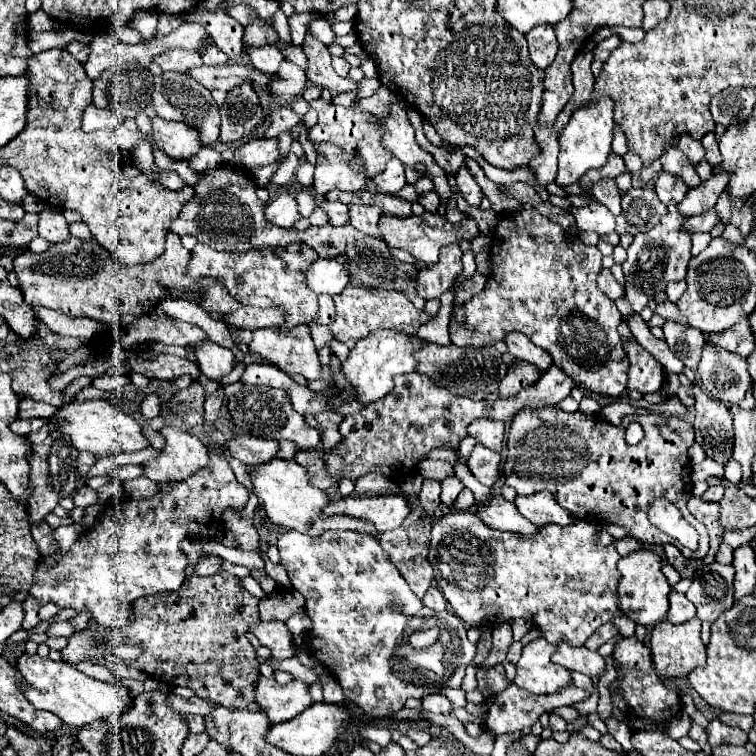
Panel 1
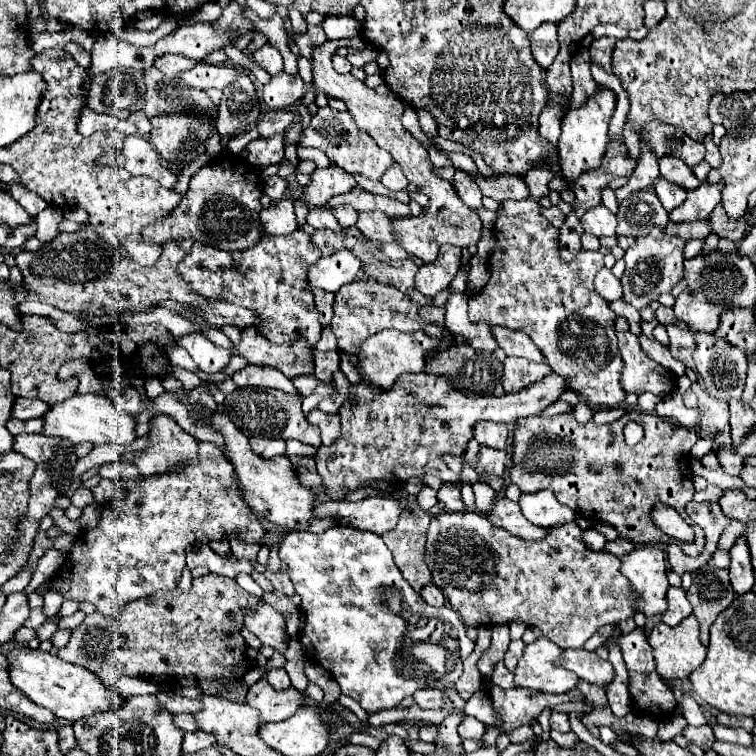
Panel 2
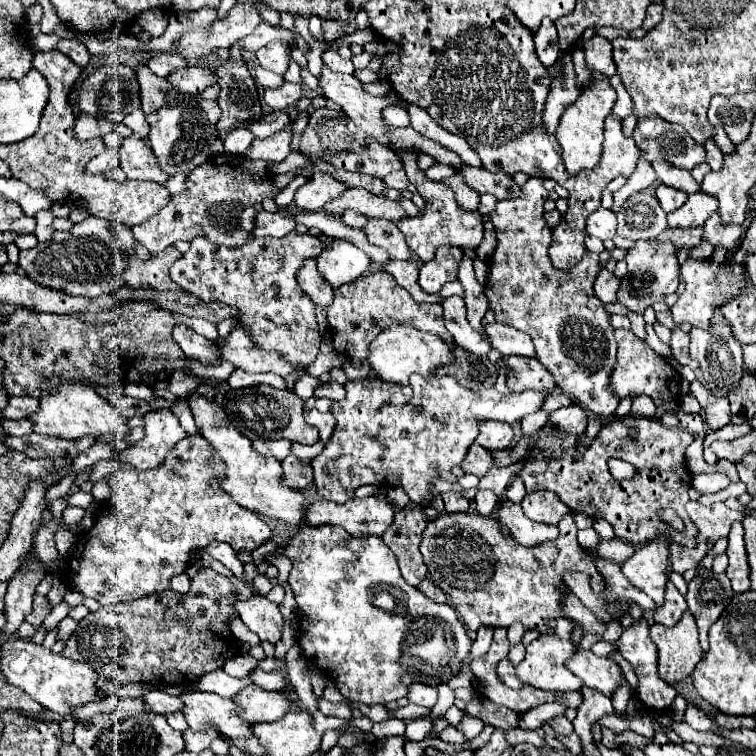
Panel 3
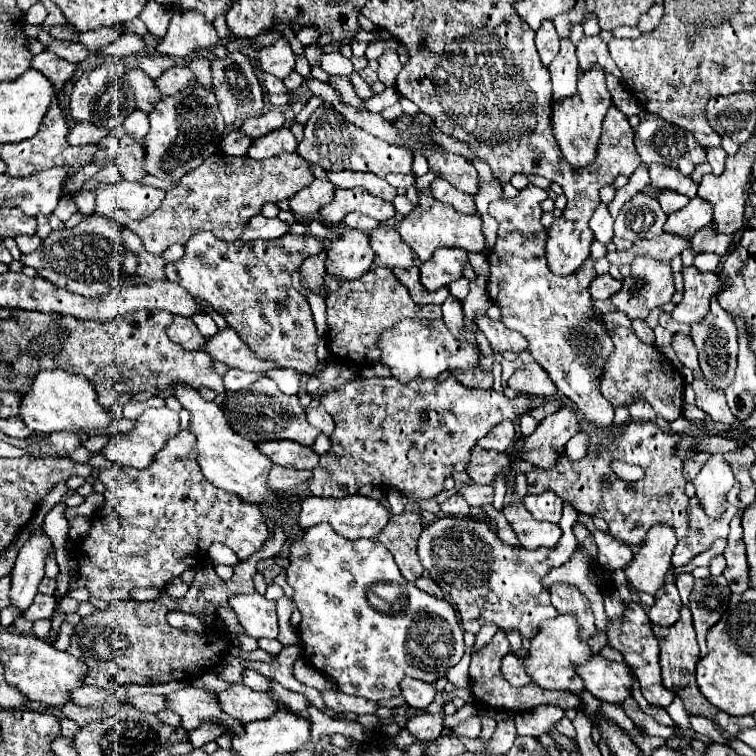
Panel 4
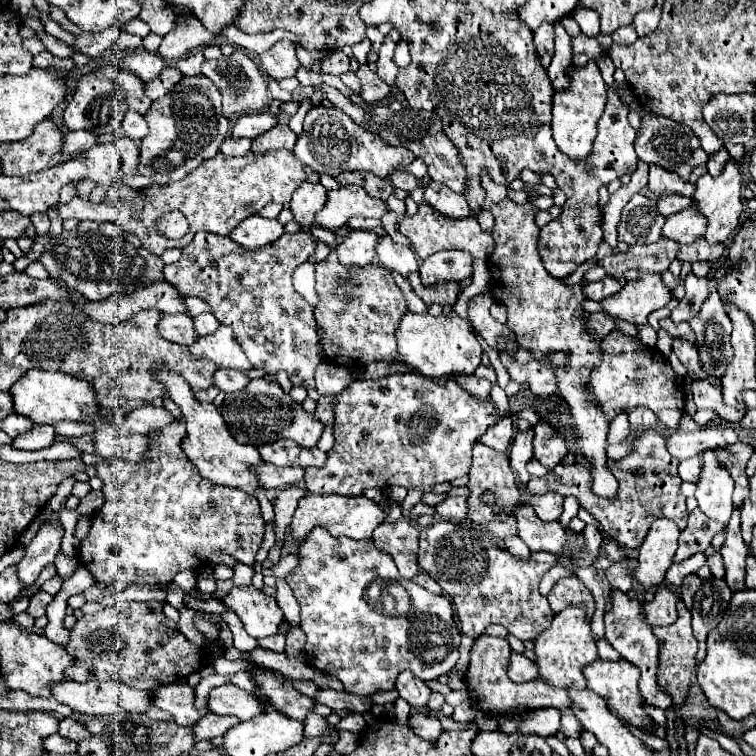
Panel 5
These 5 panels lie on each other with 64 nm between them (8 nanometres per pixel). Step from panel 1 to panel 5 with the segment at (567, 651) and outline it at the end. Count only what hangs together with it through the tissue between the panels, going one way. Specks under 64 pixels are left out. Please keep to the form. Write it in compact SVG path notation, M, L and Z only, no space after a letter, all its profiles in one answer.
M596 660L594 664L588 666L586 670L586 680L588 680L588 688L600 696L604 696L608 700L608 706L612 712L616 712L620 718L628 720L630 724L634 724L636 728L640 728L642 732L654 736L654 720L650 720L646 716L644 710L644 698L638 690L638 680L640 680L640 672L634 664L630 664L628 660L616 660L616 662L604 662L604 660Z

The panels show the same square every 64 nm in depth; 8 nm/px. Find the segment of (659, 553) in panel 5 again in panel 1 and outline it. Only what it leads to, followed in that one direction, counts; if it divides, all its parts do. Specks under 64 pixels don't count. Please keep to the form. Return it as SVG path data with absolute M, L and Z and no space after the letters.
M638 550L628 556L624 556L618 562L618 570L622 574L622 580L618 584L618 596L620 596L620 610L638 624L654 624L662 620L668 612L668 592L672 590L666 576L662 574L662 558L652 550Z

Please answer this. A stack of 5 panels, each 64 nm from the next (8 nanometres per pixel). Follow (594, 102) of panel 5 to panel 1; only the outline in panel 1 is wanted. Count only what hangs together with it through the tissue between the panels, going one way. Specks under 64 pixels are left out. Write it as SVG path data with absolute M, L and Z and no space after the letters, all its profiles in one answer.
M600 98L596 104L586 104L584 108L576 110L566 124L566 128L560 132L560 156L558 156L558 176L556 184L558 186L568 186L574 184L582 178L586 170L592 168L602 168L608 160L610 142L612 142L612 128L614 128L614 104L612 100Z

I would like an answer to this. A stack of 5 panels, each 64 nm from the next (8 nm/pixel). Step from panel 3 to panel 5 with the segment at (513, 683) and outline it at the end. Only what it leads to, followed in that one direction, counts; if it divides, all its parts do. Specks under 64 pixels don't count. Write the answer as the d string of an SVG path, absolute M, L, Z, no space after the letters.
M512 652L510 656L510 666L508 666L508 676L514 682L528 682L536 678L536 664L528 660L524 654Z

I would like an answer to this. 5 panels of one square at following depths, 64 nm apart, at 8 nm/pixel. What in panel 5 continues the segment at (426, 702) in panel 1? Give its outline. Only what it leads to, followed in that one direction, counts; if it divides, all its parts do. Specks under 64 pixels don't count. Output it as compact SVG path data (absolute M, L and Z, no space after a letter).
M408 670L400 672L400 676L396 678L396 690L398 690L400 698L408 700L416 708L426 706L428 696L430 696L430 688Z

